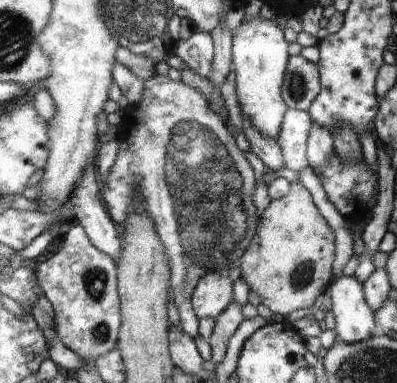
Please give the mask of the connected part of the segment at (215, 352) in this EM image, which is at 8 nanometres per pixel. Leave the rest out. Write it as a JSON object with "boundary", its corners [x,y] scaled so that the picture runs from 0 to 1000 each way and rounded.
{"boundary":[[[577,791],[577,802],[544,830],[539,859],[521,885],[534,911],[529,940],[542,958],[562,943],[567,916],[572,916],[572,896],[615,830],[612,807],[597,791]]]}

